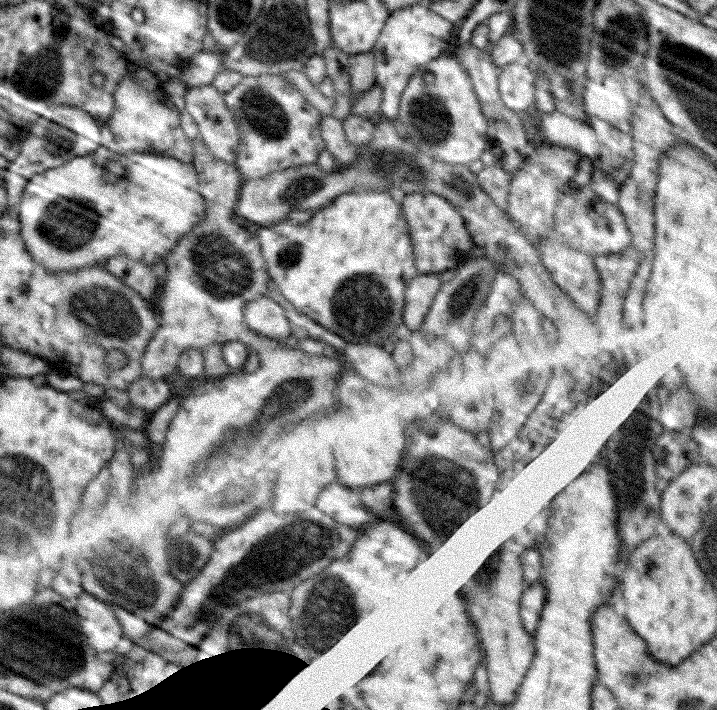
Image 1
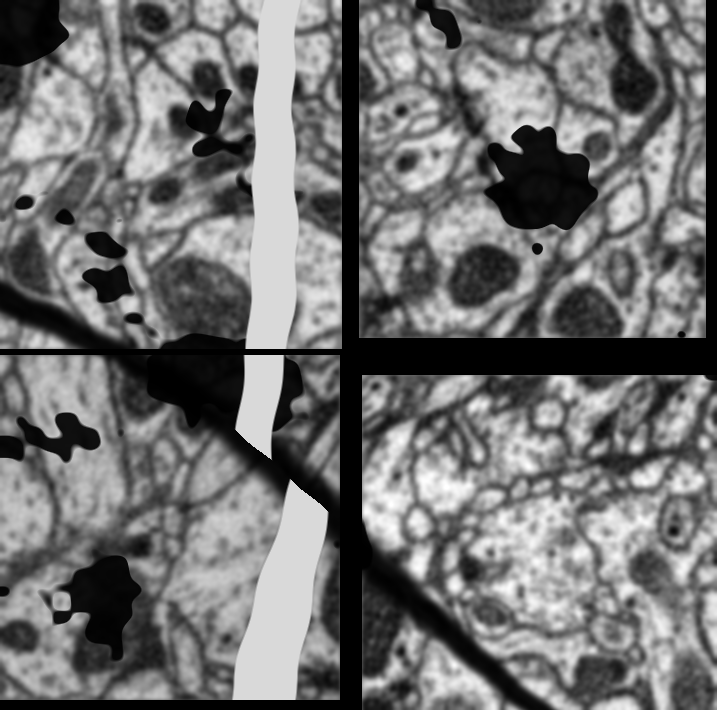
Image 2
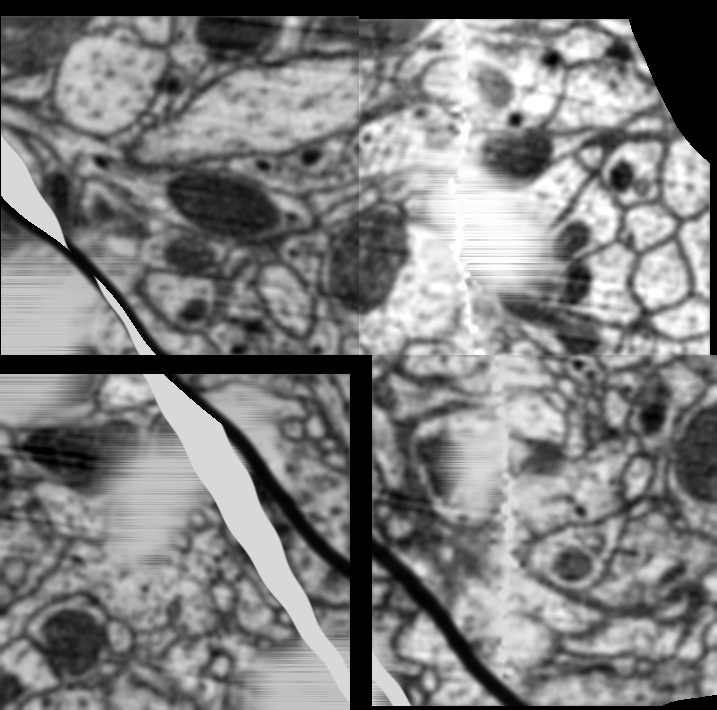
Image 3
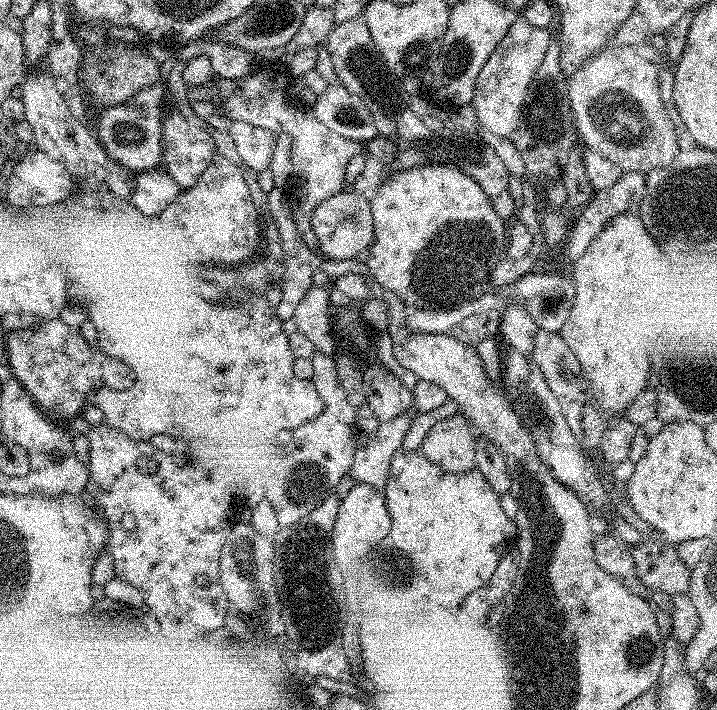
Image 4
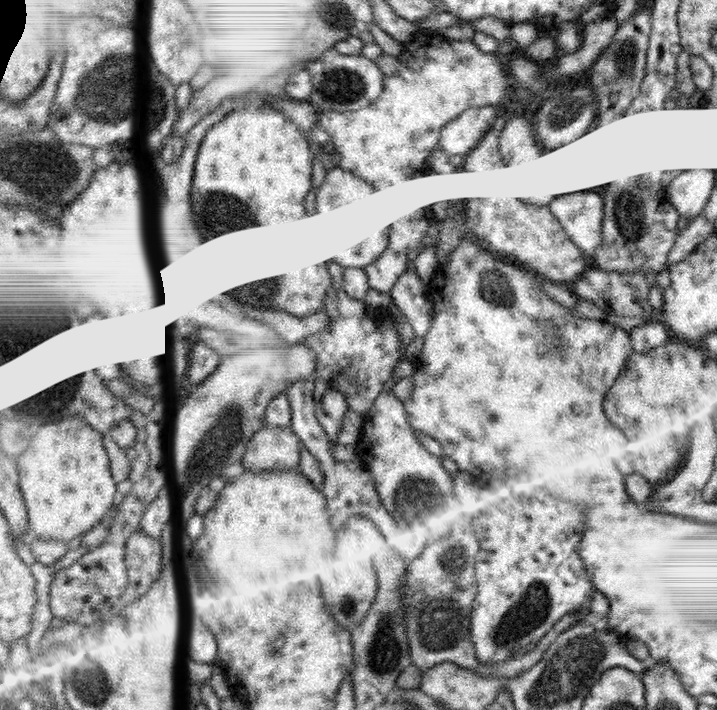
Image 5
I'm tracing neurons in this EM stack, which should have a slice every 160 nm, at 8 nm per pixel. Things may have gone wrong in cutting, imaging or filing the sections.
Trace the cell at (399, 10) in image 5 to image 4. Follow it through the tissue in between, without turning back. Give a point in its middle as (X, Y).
(275, 18)

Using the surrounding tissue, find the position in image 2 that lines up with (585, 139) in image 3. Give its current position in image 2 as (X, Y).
(111, 46)

